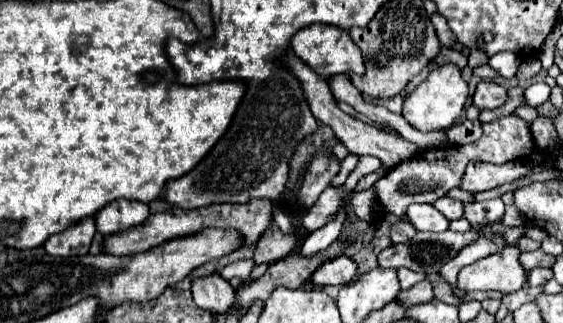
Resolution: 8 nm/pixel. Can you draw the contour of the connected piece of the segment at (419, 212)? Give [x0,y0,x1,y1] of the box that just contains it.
[407,205,449,231]

